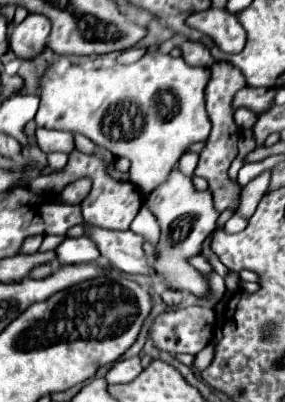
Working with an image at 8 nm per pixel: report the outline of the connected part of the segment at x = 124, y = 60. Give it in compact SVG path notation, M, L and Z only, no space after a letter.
M131 48L122 52L122 54L117 58L119 64L130 64L136 62L142 56L144 56L148 51L148 48Z

